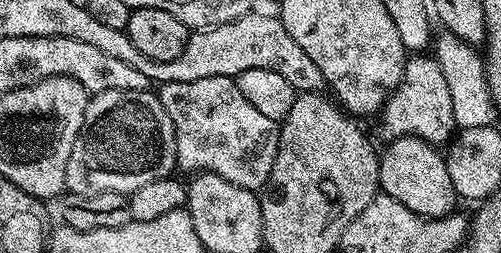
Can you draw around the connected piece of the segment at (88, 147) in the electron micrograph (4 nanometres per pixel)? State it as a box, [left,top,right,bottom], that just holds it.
[66,91,178,196]

